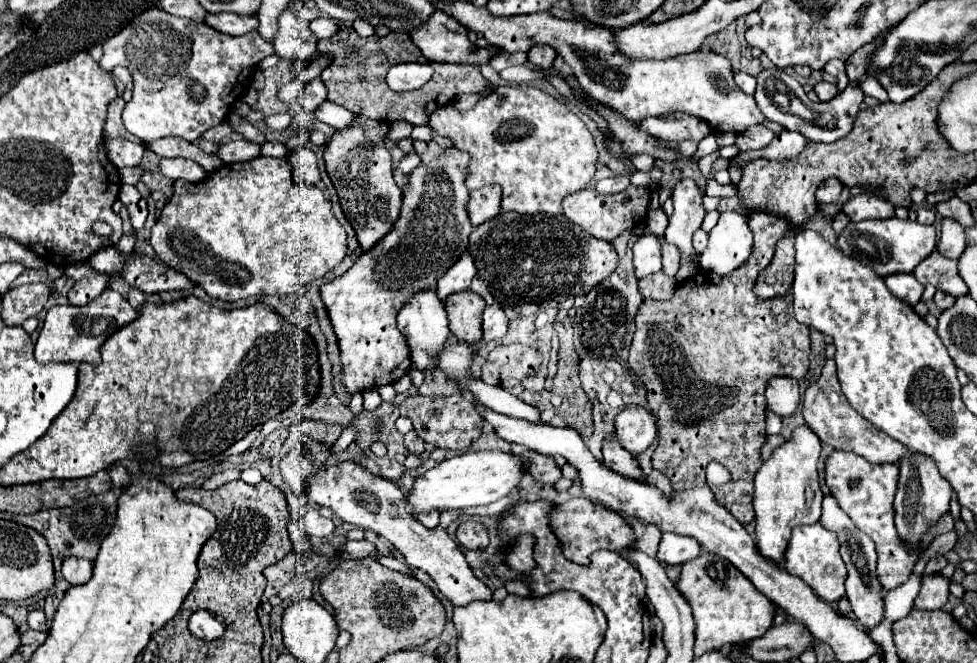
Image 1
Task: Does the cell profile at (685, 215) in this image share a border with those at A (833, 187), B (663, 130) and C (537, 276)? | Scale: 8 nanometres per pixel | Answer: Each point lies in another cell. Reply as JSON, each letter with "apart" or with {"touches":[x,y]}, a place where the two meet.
{"A":"apart","B":"apart","C":"apart"}

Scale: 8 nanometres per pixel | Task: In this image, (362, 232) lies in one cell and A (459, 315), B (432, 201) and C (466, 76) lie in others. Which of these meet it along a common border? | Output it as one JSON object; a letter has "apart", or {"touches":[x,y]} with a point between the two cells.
{"A":"apart","B":{"touches":[392,226]},"C":{"touches":[372,118]}}

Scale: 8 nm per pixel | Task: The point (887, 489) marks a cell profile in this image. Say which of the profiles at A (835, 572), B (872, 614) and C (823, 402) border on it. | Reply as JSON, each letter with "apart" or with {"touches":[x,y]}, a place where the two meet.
{"A":"apart","B":{"touches":[866,535]},"C":{"touches":[864,457]}}

